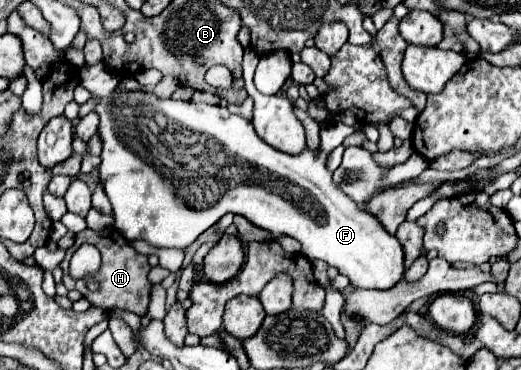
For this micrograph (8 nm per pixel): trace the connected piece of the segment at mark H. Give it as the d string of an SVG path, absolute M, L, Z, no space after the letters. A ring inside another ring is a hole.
M90 228L82 230L76 234L74 238L74 244L66 250L66 256L64 260L60 262L60 268L64 272L64 286L68 290L80 290L82 296L96 308L102 308L102 310L116 310L116 308L122 308L122 310L130 310L130 312L136 312L138 316L144 316L146 314L146 308L148 308L148 300L150 300L150 280L148 280L148 272L150 272L150 264L148 264L148 256L144 254L138 254L128 242L126 238L114 228L104 228L100 232L94 232ZM78 244L94 244L100 254L102 254L102 266L98 270L98 274L92 276L92 280L98 284L96 290L90 290L86 288L86 280L74 280L68 276L68 258L72 256L72 252L78 248Z

